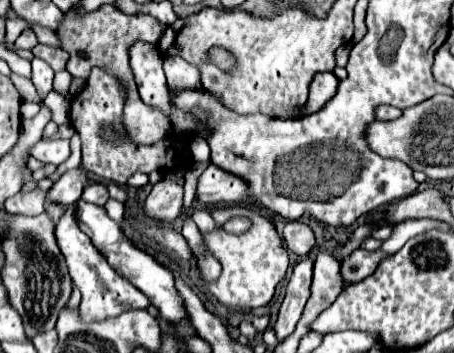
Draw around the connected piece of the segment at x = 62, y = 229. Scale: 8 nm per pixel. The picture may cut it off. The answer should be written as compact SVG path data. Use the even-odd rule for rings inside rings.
M74 206L66 208L66 214L62 220L56 224L56 242L58 248L66 260L68 272L72 276L72 282L80 288L82 292L82 302L80 302L80 312L84 320L104 320L110 316L118 316L124 310L130 308L148 308L150 302L146 296L142 296L140 290L136 290L128 280L118 276L110 264L100 256L100 252L94 248L92 240L78 228L76 216L74 216Z

